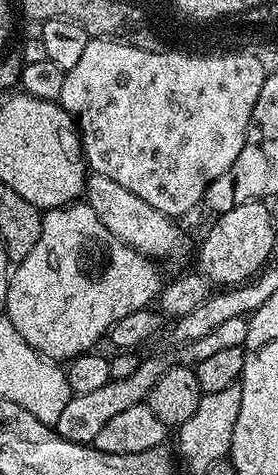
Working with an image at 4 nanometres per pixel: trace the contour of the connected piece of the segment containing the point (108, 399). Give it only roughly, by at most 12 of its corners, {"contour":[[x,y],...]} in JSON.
{"contour":[[143,359],[62,409],[54,430],[95,444],[102,425],[144,403],[170,366]]}

